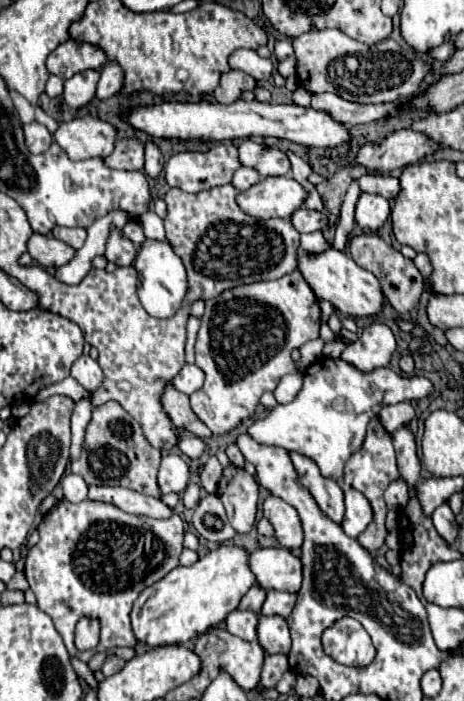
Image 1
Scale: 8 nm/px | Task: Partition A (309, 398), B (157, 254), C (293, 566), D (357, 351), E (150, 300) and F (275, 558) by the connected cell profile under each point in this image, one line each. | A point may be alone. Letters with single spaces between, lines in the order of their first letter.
A
B E
C F
D

